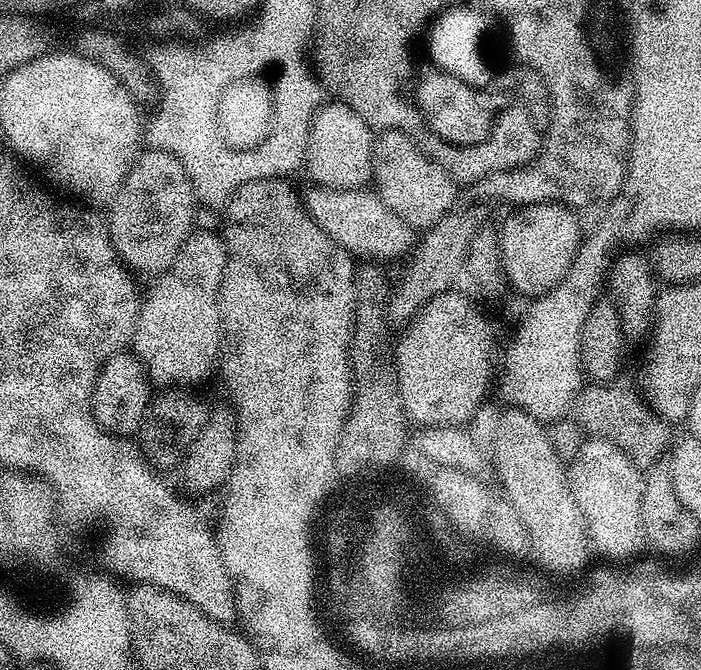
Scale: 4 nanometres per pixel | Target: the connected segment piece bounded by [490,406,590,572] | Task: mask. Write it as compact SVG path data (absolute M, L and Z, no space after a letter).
M515 406L507 409L492 436L490 460L496 463L496 476L504 487L503 495L518 510L530 534L531 555L548 572L576 572L588 560L590 541L586 518L572 493L572 481L565 461L554 454L548 428L529 412Z

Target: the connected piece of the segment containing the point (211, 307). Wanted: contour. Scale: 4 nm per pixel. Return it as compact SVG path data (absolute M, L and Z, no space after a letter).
M200 230L193 231L186 243L182 246L182 250L178 250L178 254L174 258L174 262L165 272L159 277L160 280L152 289L149 290L148 296L143 297L140 305L140 316L136 319L136 330L132 334L130 341L130 348L134 355L139 358L140 363L143 364L145 372L148 373L149 381L153 385L161 384L159 387L164 390L171 389L173 386L196 386L199 380L204 380L208 376L208 371L213 371L214 365L217 363L220 355L220 341L222 339L222 325L220 323L220 283L224 277L224 267L228 261L228 252L224 248L223 239L219 235L216 236L212 232L200 232Z

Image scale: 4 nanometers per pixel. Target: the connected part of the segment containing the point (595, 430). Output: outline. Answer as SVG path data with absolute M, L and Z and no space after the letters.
M592 382L581 387L574 401L575 419L589 437L605 440L610 442L610 446L622 450L635 468L653 468L658 461L665 459L666 453L673 447L673 425L648 407L637 393L636 397L630 389L616 386L612 382Z

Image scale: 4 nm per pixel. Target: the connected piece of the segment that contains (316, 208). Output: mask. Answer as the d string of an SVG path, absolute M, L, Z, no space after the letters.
M319 186L309 187L308 193L303 193L302 203L308 217L323 230L338 246L346 249L349 256L363 258L368 262L396 262L399 256L412 244L414 230L382 198L372 190L334 190Z

